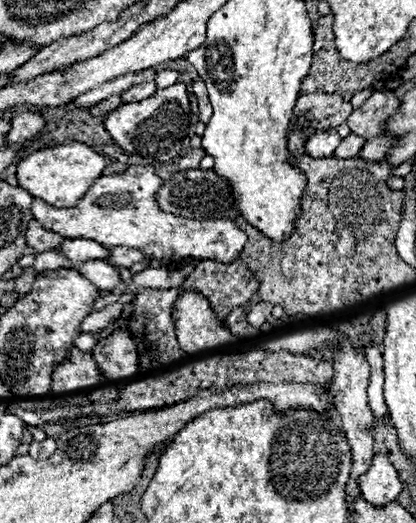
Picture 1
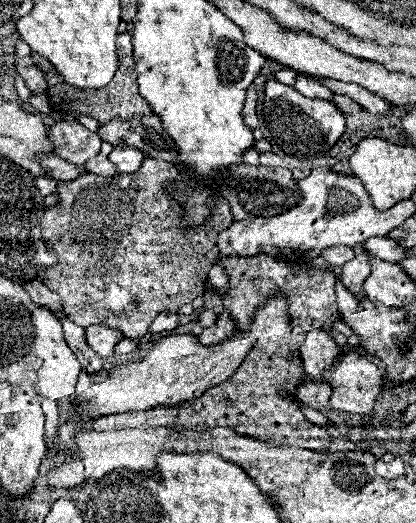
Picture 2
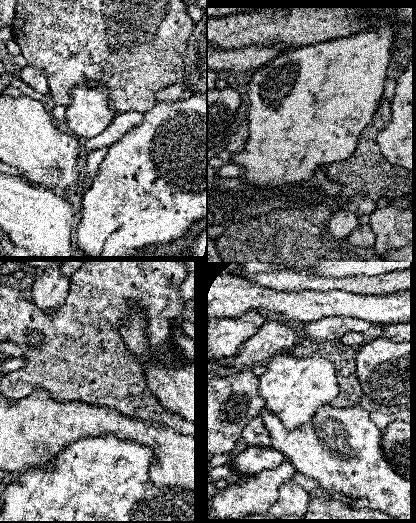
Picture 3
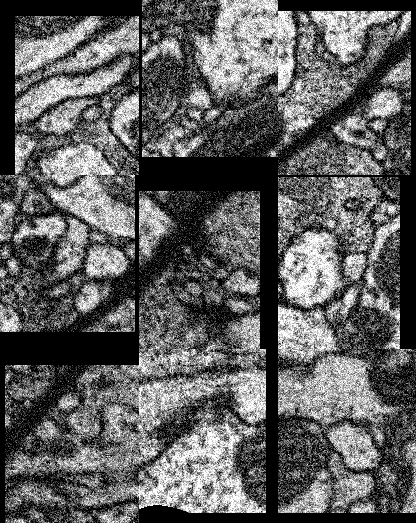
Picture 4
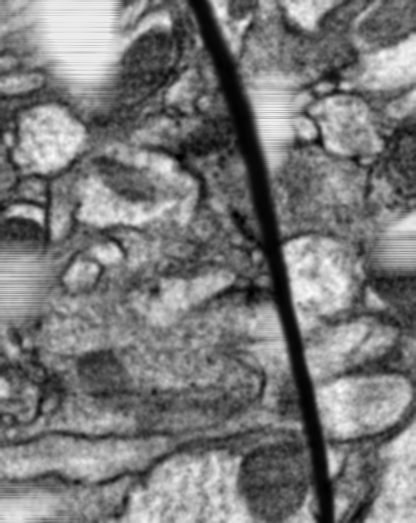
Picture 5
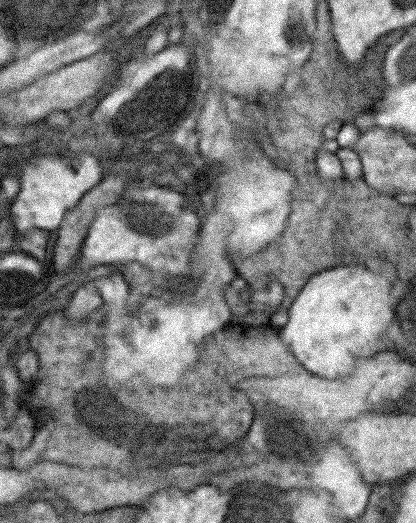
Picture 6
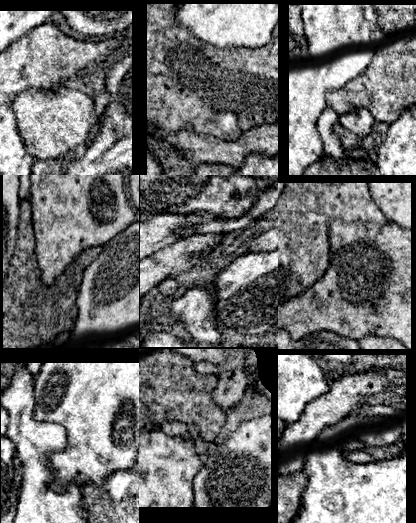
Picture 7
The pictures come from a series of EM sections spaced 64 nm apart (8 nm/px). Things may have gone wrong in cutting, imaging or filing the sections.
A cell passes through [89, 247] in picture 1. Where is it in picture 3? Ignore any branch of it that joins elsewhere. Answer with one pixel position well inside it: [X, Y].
[247, 464]

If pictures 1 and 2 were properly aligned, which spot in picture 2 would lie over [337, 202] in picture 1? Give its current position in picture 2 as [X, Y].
[117, 214]

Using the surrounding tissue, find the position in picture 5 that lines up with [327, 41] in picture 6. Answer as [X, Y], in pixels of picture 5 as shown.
[272, 9]

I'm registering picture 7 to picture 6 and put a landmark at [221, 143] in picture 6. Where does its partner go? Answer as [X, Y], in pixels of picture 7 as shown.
[324, 10]

